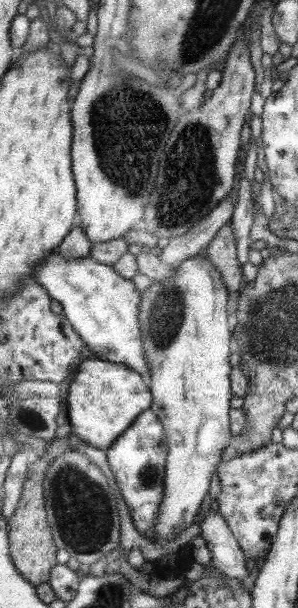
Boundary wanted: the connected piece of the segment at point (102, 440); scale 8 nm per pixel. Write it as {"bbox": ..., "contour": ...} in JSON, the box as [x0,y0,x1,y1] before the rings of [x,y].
{"bbox":[66,358,154,450],"contour":[[[98,358],[86,359],[80,363],[78,372],[74,376],[70,382],[68,398],[66,398],[67,419],[71,426],[71,432],[85,443],[96,448],[106,450],[110,448],[110,445],[114,445],[116,440],[130,428],[135,418],[144,410],[151,408],[154,400],[150,389],[142,381],[141,374],[123,364]]]}

